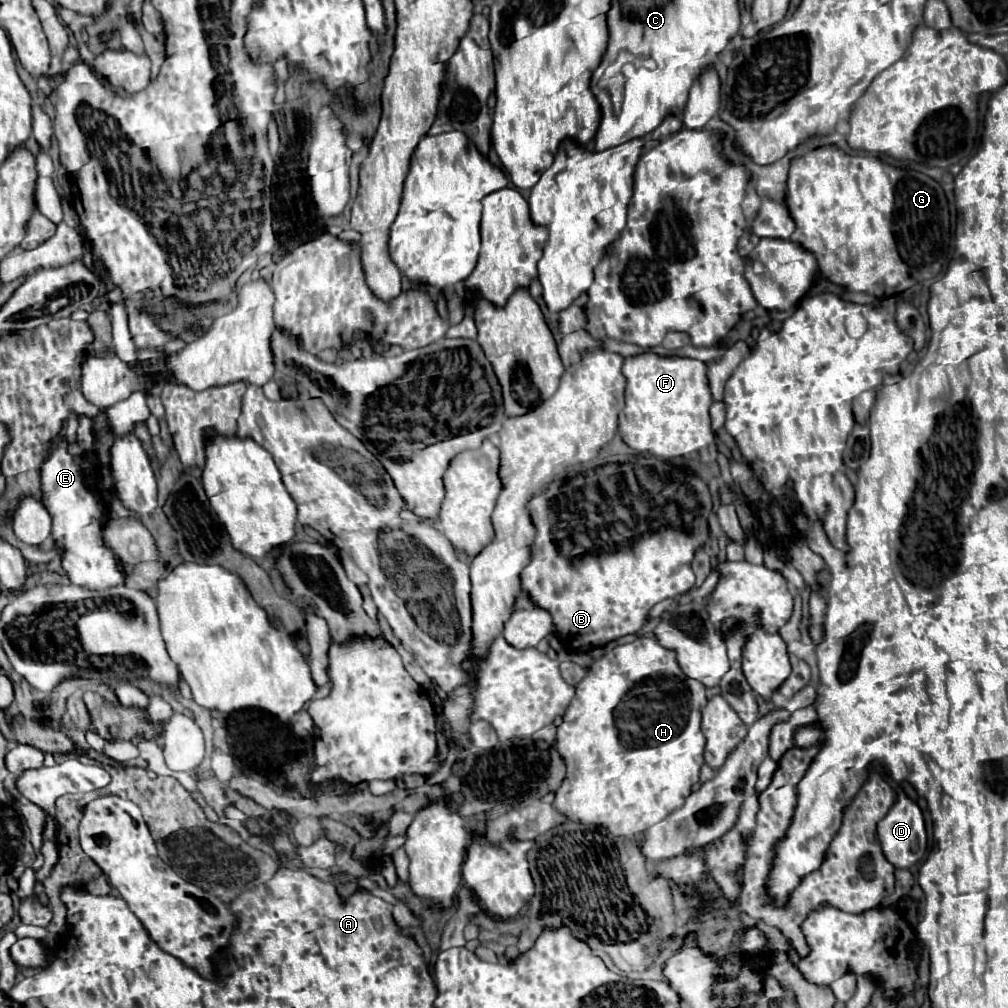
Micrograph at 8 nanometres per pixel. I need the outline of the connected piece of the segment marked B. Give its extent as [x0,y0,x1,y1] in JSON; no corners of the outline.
[522,479,712,651]

